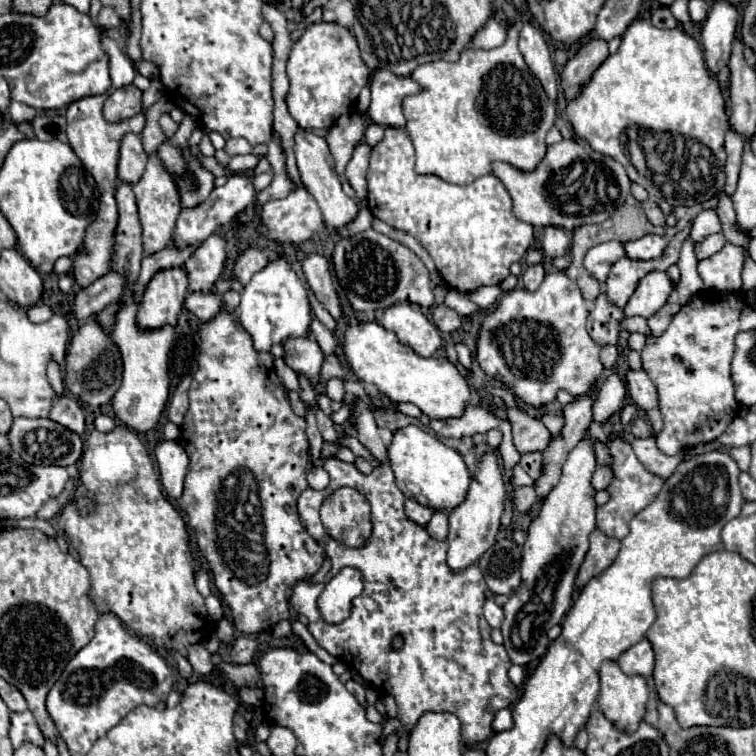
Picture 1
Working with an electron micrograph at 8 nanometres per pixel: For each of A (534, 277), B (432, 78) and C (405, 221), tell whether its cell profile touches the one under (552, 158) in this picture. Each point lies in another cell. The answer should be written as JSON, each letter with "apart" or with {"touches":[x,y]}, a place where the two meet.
{"A":"apart","B":{"touches":[518,167]},"C":{"touches":[511,201]}}

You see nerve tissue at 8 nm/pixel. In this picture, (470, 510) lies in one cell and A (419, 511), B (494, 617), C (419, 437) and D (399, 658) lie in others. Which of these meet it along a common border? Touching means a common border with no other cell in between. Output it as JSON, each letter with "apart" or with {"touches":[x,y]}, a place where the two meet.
{"A":"apart","B":"apart","C":{"touches":[465,494]},"D":{"touches":[452,567]}}

